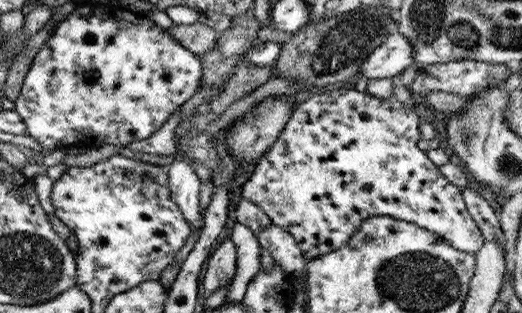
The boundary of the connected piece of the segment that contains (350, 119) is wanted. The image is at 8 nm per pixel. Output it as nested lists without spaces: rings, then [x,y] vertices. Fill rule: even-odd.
[[[350,82],[333,85],[332,87],[330,86],[322,91],[312,92],[301,98],[296,109],[292,112],[291,118],[287,121],[287,124],[285,124],[283,132],[281,132],[279,138],[275,140],[275,144],[273,144],[262,156],[262,159],[259,160],[249,180],[243,183],[242,197],[257,204],[257,207],[261,208],[263,213],[269,215],[269,219],[271,219],[271,222],[275,223],[275,225],[287,229],[287,231],[295,237],[295,241],[297,241],[302,255],[305,256],[307,260],[313,260],[315,257],[323,255],[323,253],[331,252],[333,249],[345,245],[345,243],[353,237],[353,233],[355,233],[357,226],[361,225],[361,221],[375,215],[389,215],[399,220],[411,221],[419,225],[419,227],[425,228],[445,238],[445,240],[451,243],[451,246],[463,252],[476,254],[477,251],[481,250],[481,245],[485,243],[485,239],[479,227],[475,224],[473,217],[469,214],[469,210],[467,210],[467,204],[465,204],[465,200],[463,200],[463,187],[451,183],[451,181],[439,171],[439,166],[427,156],[427,152],[419,149],[417,141],[420,138],[419,117],[413,108],[405,106],[395,98],[380,99],[367,92],[357,91],[355,86]]]

